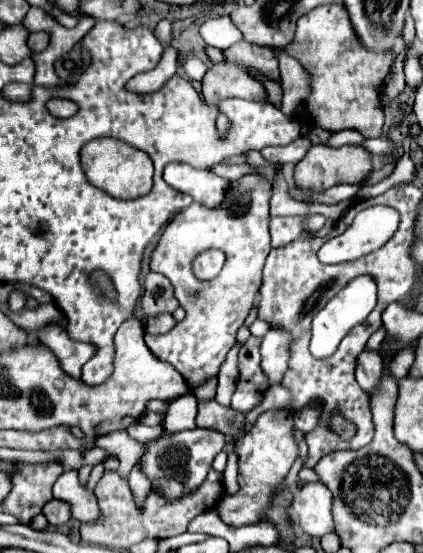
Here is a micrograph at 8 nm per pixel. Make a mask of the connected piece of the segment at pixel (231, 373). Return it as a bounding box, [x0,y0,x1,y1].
[215,342,241,406]

